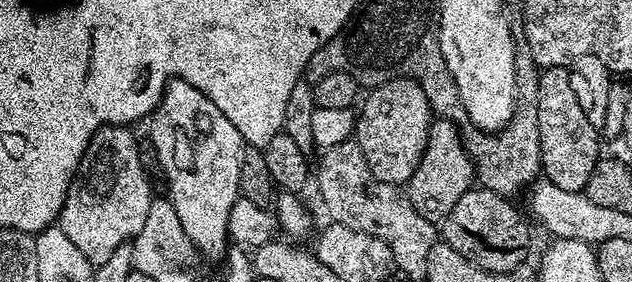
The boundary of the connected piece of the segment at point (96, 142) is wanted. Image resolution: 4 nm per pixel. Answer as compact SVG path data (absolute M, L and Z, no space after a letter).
M110 125L94 133L61 210L61 231L71 237L75 249L94 265L107 261L115 249L126 246L137 236L155 198L141 164L137 139L129 131L132 130L125 125Z

